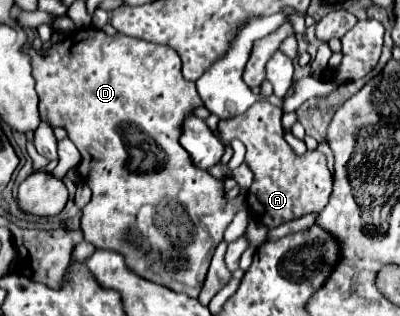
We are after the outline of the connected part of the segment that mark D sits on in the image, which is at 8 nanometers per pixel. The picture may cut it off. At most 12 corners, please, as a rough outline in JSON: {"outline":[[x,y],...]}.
{"outline":[[97,28],[31,56],[93,192],[83,238],[197,298],[245,198],[179,144],[169,46]]}

